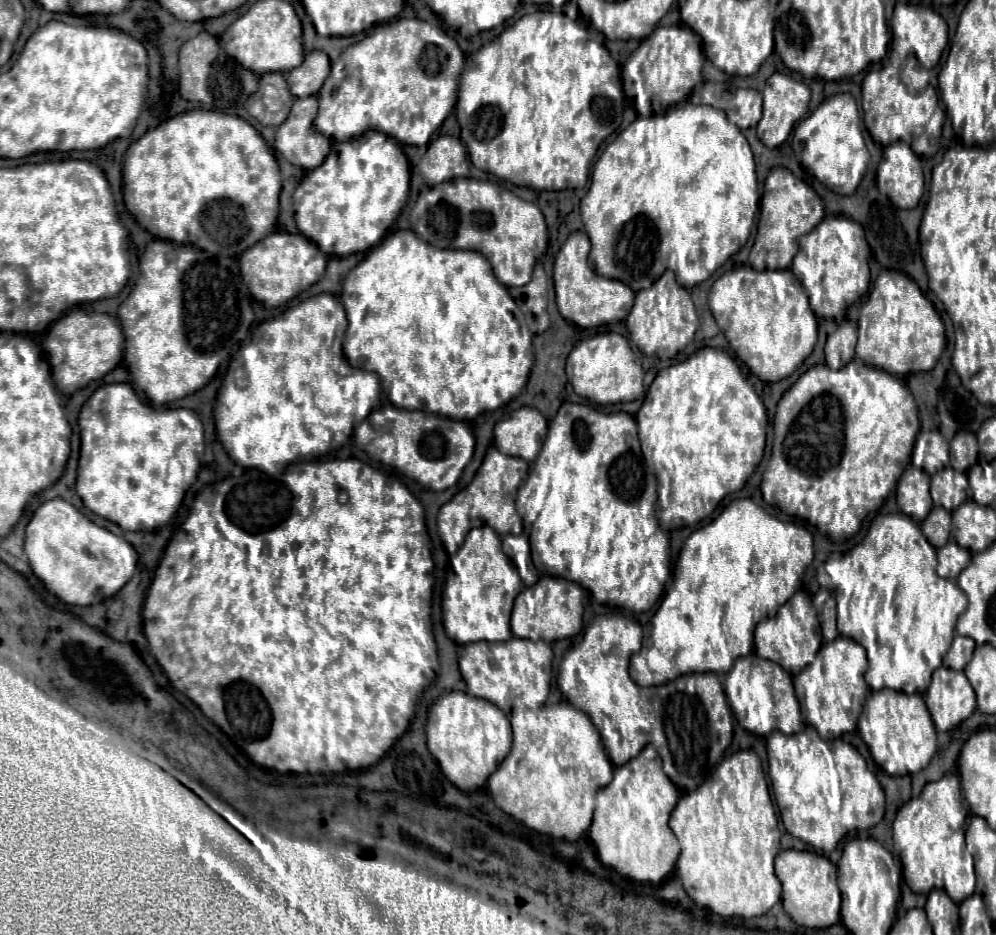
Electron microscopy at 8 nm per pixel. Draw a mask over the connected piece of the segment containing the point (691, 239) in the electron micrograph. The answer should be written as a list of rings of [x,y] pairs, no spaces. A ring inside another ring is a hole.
[[[691,102],[675,104],[671,106],[665,114],[653,114],[649,118],[637,118],[631,122],[601,154],[601,158],[593,166],[591,174],[591,188],[581,200],[581,220],[585,224],[585,232],[589,236],[591,250],[589,253],[589,264],[591,268],[605,276],[605,278],[615,278],[627,284],[631,290],[639,292],[641,288],[649,288],[665,270],[673,270],[677,276],[677,282],[685,288],[693,288],[695,284],[707,280],[725,260],[735,254],[749,238],[755,214],[759,211],[759,192],[757,192],[757,176],[755,176],[755,160],[753,152],[749,148],[747,138],[741,134],[741,130],[727,120],[723,110],[711,108],[711,106],[697,106]]]

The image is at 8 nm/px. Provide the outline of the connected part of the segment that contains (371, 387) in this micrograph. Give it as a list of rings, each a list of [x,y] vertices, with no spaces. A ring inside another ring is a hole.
[[[331,294],[307,298],[287,308],[279,318],[257,326],[251,344],[241,352],[241,360],[231,364],[215,404],[217,438],[235,464],[243,468],[259,468],[269,476],[277,476],[293,460],[323,456],[351,438],[356,425],[378,404],[380,382],[377,374],[347,364],[341,352],[345,330],[345,308]]]

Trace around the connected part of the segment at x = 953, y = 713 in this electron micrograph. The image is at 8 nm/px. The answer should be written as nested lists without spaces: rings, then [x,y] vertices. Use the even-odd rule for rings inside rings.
[[[937,668],[925,694],[927,708],[937,730],[951,730],[975,710],[975,692],[963,672]]]

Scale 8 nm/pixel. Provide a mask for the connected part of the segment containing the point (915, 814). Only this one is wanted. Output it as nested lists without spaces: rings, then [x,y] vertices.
[[[947,774],[937,782],[929,782],[919,798],[909,800],[899,812],[897,818],[892,825],[894,848],[903,862],[903,878],[907,882],[907,886],[913,892],[919,894],[927,894],[933,888],[943,888],[957,904],[961,900],[965,900],[967,896],[975,891],[976,875],[974,867],[975,850],[968,850],[965,844],[967,811],[963,808],[961,802],[961,786],[959,786],[959,778],[955,774]]]

